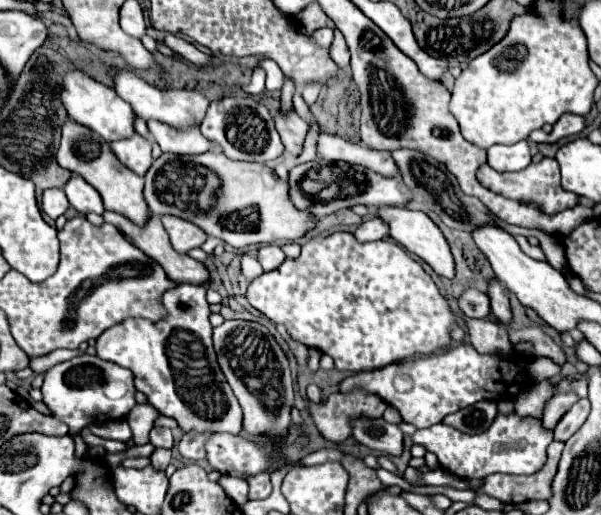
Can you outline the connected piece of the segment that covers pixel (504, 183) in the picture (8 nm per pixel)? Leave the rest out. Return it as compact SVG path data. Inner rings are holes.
M544 158L542 162L538 164L530 164L526 166L524 170L518 170L518 172L496 172L494 168L490 168L488 164L484 164L480 170L478 170L478 180L506 196L506 198L514 198L514 200L524 200L524 202L532 202L536 206L540 206L544 212L548 214L556 214L560 210L566 210L566 208L572 208L576 206L576 200L578 196L572 194L572 192L566 192L562 186L560 186L560 170L558 170L558 162L554 158Z

